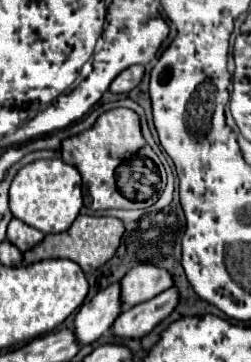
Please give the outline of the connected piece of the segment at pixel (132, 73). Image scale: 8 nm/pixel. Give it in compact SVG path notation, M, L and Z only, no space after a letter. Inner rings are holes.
M133 65L133 67L121 71L113 79L113 83L111 83L109 89L113 93L129 93L133 87L137 87L141 83L141 79L143 79L143 67L141 65Z

